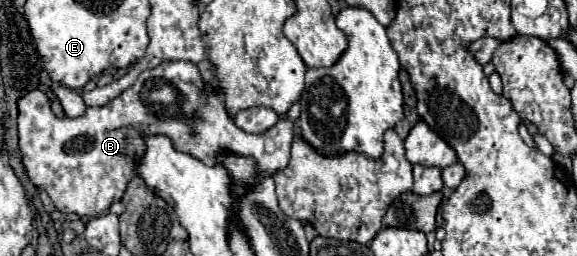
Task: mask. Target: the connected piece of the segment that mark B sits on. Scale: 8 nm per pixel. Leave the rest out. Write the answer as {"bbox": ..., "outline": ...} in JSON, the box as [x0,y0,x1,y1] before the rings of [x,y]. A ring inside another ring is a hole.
{"bbox":[18,61,294,219],"outline":[[[164,61],[154,69],[146,69],[140,73],[136,83],[128,87],[122,95],[118,95],[112,103],[102,107],[88,107],[84,117],[76,119],[58,119],[50,111],[50,101],[44,97],[42,91],[30,91],[18,101],[18,137],[20,137],[20,151],[22,151],[22,163],[26,167],[26,173],[30,181],[36,187],[46,189],[50,199],[54,201],[56,209],[64,215],[76,213],[78,217],[90,219],[106,213],[112,203],[120,201],[124,195],[124,189],[128,187],[128,181],[136,177],[136,163],[144,155],[144,137],[152,135],[164,135],[180,149],[182,153],[188,153],[196,157],[198,161],[204,161],[204,165],[222,165],[220,155],[242,155],[252,157],[256,161],[258,177],[274,177],[288,165],[290,157],[290,145],[292,145],[292,127],[294,123],[286,121],[284,117],[278,119],[278,123],[268,129],[262,135],[250,135],[238,129],[232,121],[232,117],[224,109],[222,95],[208,87],[204,77],[200,75],[200,69],[190,61]]]}

